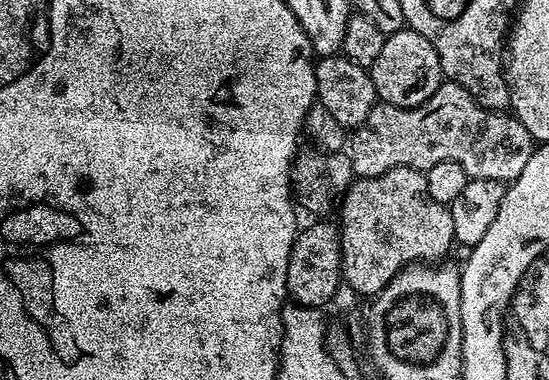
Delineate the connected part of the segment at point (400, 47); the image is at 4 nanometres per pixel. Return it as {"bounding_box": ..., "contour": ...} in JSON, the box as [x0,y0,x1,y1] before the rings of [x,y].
{"bounding_box":[370,29,444,108],"contour":[[[402,29],[385,37],[382,53],[370,68],[372,83],[376,89],[376,97],[386,104],[394,104],[398,108],[414,108],[434,92],[438,92],[444,78],[444,70],[438,60],[438,52],[434,52],[434,44],[426,40],[418,32]]]}

